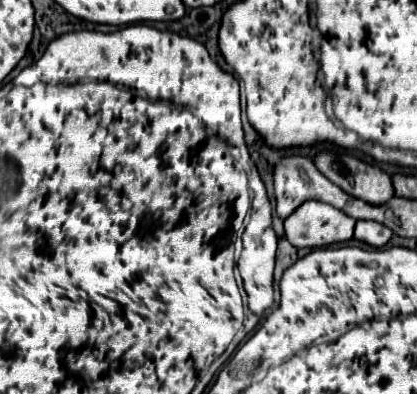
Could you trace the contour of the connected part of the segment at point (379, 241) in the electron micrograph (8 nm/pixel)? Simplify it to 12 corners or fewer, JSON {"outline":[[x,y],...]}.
{"outline":[[358,221],[354,237],[384,247],[392,233],[376,221]]}

